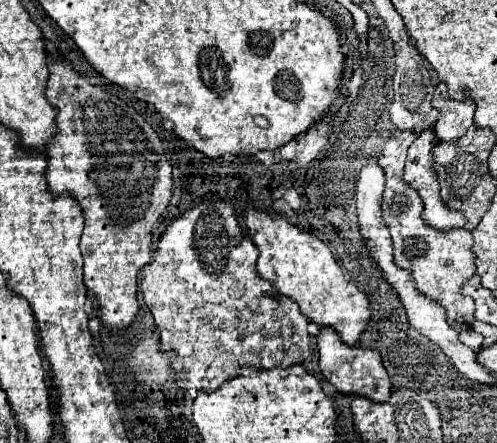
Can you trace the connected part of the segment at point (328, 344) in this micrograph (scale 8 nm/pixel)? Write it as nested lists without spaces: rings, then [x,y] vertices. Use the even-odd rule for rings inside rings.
[[[321,327],[321,333],[317,337],[317,349],[319,349],[319,369],[335,385],[337,391],[365,395],[373,401],[387,401],[389,399],[391,381],[389,381],[389,375],[383,367],[383,357],[377,349],[349,347],[341,341],[341,337],[331,327]]]

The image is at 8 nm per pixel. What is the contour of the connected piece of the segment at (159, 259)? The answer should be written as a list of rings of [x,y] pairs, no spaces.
[[[203,201],[201,205],[189,209],[187,213],[183,213],[183,217],[179,217],[177,221],[173,221],[169,225],[169,229],[165,231],[165,235],[161,237],[157,249],[153,251],[153,259],[149,265],[145,265],[141,269],[141,293],[145,299],[145,305],[151,309],[155,323],[159,327],[161,333],[161,347],[163,351],[173,351],[175,359],[171,363],[171,367],[177,373],[177,385],[181,389],[201,389],[201,391],[215,391],[221,383],[225,383],[227,379],[233,379],[239,375],[241,367],[263,367],[263,369],[271,369],[271,367],[291,367],[297,363],[303,363],[309,353],[311,353],[311,337],[307,333],[307,317],[303,317],[303,313],[299,313],[299,307],[295,305],[295,301],[285,301],[285,297],[267,281],[263,281],[255,269],[257,263],[257,247],[251,247],[253,241],[247,239],[243,225],[239,223],[235,209],[223,201]]]

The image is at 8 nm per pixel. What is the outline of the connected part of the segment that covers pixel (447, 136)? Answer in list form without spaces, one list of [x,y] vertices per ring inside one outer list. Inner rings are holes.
[[[439,83],[435,87],[435,95],[431,105],[439,109],[439,121],[435,125],[435,135],[439,141],[451,141],[463,137],[467,129],[473,125],[473,113],[475,113],[475,103],[473,101],[453,101],[445,93],[445,85]]]

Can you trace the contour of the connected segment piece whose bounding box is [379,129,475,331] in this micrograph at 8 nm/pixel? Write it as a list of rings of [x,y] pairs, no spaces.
[[[397,129],[395,135],[385,143],[385,149],[379,157],[379,165],[385,171],[385,191],[383,191],[383,219],[387,229],[393,233],[393,259],[399,267],[409,269],[411,277],[415,281],[415,287],[419,291],[439,301],[439,305],[447,311],[449,325],[455,331],[465,331],[475,321],[475,303],[471,297],[461,293],[461,287],[467,283],[467,279],[475,273],[473,253],[471,253],[471,231],[467,229],[431,229],[421,221],[423,201],[409,185],[403,181],[403,165],[409,145],[417,139],[413,131]]]

